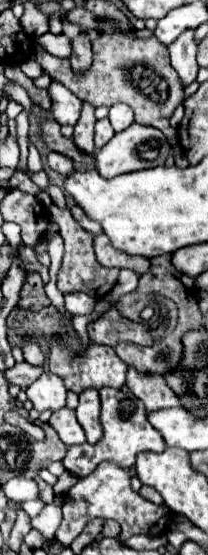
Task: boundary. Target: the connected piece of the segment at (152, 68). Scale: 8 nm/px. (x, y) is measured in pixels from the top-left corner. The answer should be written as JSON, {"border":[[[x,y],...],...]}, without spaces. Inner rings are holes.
{"border":[[[119,34],[97,36],[93,40],[93,64],[85,72],[73,72],[67,58],[51,56],[39,44],[33,46],[33,58],[41,64],[43,72],[49,74],[51,80],[61,82],[65,88],[69,88],[83,102],[89,102],[93,108],[111,108],[113,104],[123,102],[133,108],[137,124],[157,128],[167,136],[171,146],[177,144],[177,140],[173,140],[175,130],[169,126],[169,116],[183,102],[183,88],[169,62],[169,50],[159,44],[155,36],[147,40],[127,38]]]}

